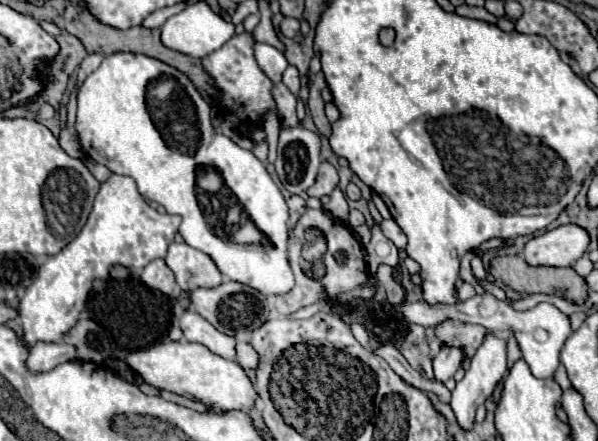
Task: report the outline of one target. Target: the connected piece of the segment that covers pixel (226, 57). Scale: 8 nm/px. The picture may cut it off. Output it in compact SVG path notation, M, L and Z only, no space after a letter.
M249 33L233 35L221 49L211 53L203 59L203 65L207 73L215 79L215 85L221 89L223 99L221 107L225 113L233 113L241 119L239 131L243 135L249 135L249 131L257 125L261 125L263 115L269 109L275 109L275 101L271 97L271 81L269 77L259 69L255 57L253 57L253 37Z

